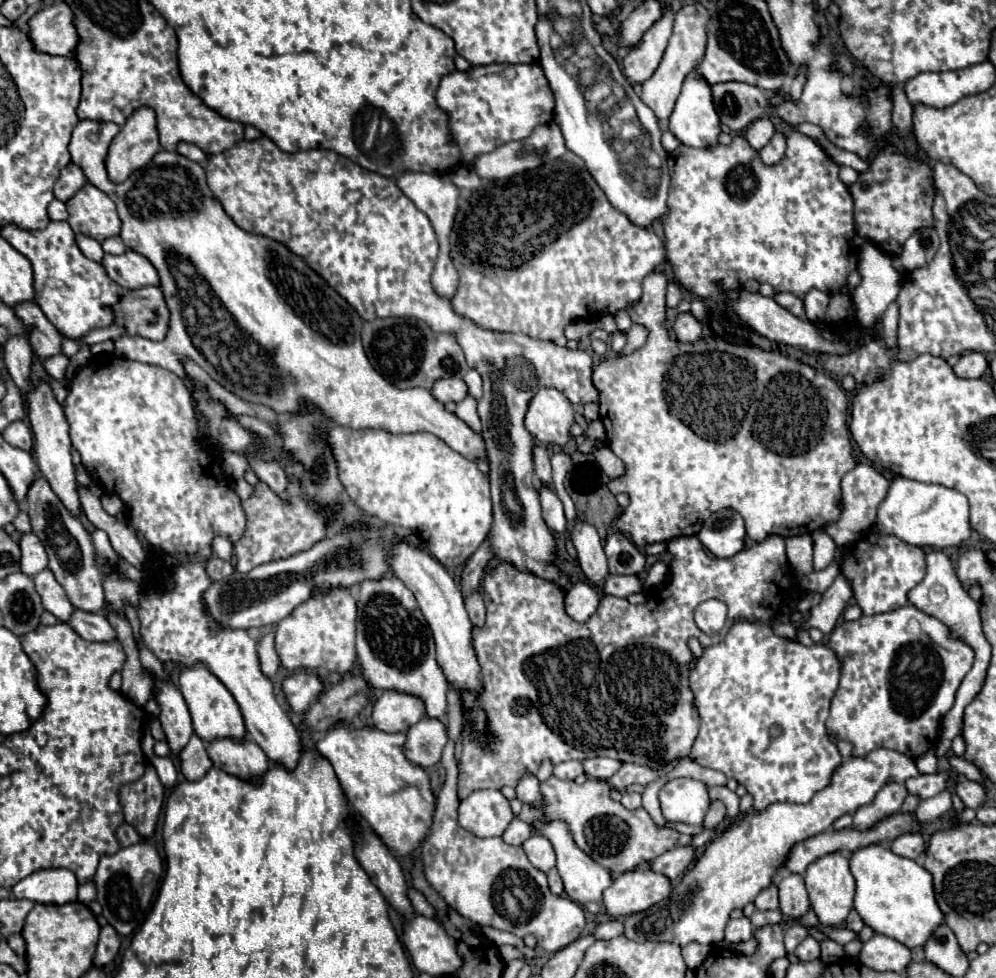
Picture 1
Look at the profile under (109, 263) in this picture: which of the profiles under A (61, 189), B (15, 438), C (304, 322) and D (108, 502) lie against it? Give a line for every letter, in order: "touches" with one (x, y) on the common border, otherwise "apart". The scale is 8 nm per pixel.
A: apart
B: apart
C: touches (147, 260)
D: apart

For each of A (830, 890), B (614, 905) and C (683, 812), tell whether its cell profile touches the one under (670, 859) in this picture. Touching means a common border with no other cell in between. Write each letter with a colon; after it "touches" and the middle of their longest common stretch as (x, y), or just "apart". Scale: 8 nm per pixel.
A: apart
B: touches (659, 872)
C: apart

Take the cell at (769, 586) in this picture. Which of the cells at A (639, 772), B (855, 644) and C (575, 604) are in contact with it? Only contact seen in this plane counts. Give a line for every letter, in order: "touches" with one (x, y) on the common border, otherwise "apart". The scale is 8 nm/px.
A: touches (639, 764)
B: apart
C: touches (573, 618)

